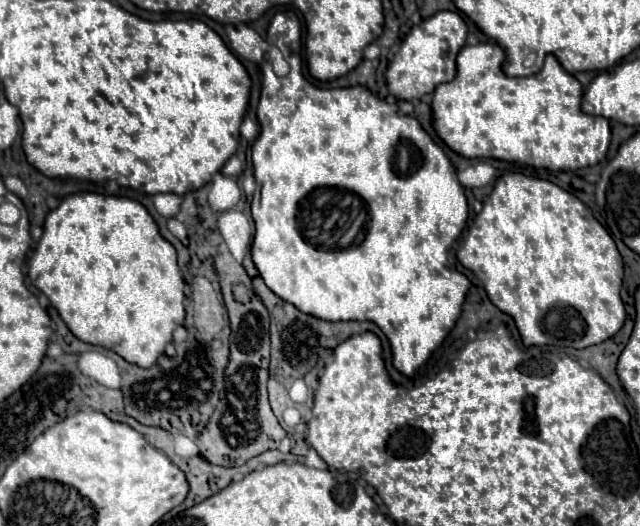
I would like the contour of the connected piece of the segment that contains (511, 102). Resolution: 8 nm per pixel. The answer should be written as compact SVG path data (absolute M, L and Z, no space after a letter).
M494 42L466 46L458 54L456 78L440 84L434 90L432 98L434 128L438 136L454 152L466 158L498 158L548 170L578 170L602 162L610 146L610 122L608 118L582 112L582 84L562 68L558 58L554 54L548 54L538 74L518 78L504 74L504 60L504 50Z

